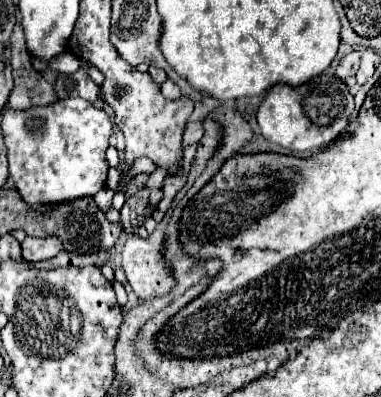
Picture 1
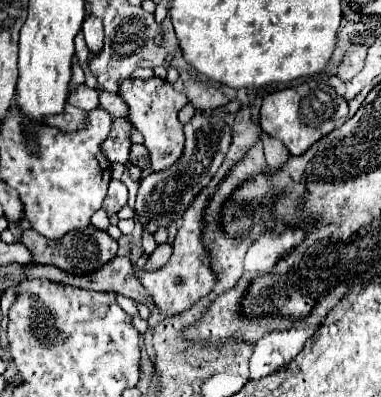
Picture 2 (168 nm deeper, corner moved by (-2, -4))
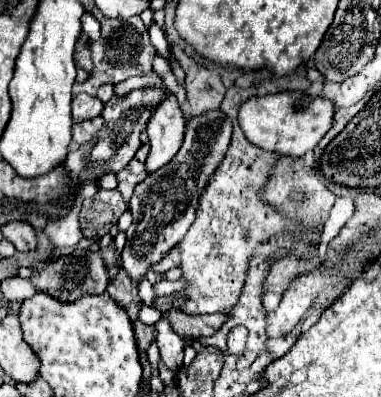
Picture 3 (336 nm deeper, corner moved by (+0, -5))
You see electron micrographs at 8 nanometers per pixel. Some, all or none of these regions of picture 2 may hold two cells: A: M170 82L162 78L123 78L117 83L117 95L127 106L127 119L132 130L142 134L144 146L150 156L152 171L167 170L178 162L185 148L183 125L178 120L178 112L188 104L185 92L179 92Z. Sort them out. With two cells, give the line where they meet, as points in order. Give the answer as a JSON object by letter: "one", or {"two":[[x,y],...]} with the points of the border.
{"A":"one"}

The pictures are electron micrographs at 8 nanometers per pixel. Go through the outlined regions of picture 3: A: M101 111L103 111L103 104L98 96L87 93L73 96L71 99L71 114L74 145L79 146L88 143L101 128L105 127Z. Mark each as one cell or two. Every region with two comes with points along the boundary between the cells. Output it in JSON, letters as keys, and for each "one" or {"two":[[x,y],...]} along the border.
{"A":{"two":[[100,116],[86,119],[73,122]]}}

